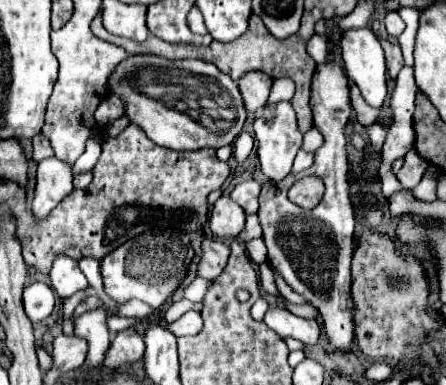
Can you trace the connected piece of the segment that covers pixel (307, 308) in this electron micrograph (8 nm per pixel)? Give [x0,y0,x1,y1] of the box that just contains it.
[284,301,320,319]

